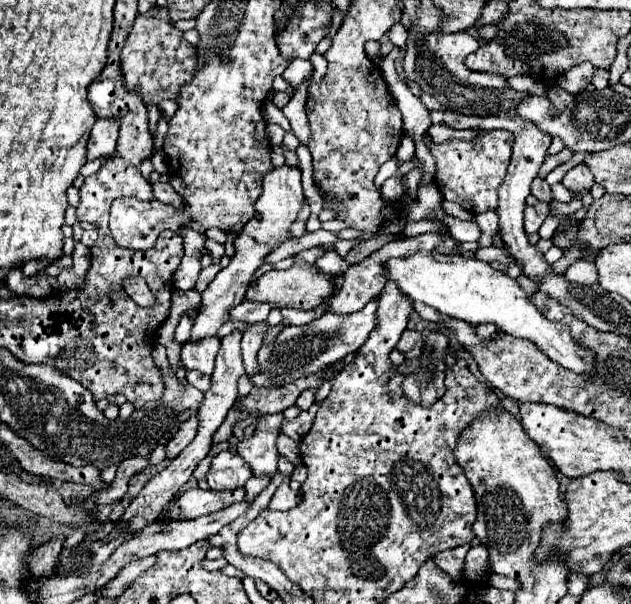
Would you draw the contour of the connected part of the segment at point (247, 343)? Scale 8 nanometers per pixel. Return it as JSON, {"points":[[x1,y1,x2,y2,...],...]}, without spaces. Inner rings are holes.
{"points":[[267,320,263,322,253,322,247,326,247,330,243,332,243,340,241,340,241,356,243,356,243,364,245,364,245,372,247,374,257,374,259,368,255,366,255,356,257,356,257,350,261,348,261,342,267,338,267,332,269,332,269,324]]}

